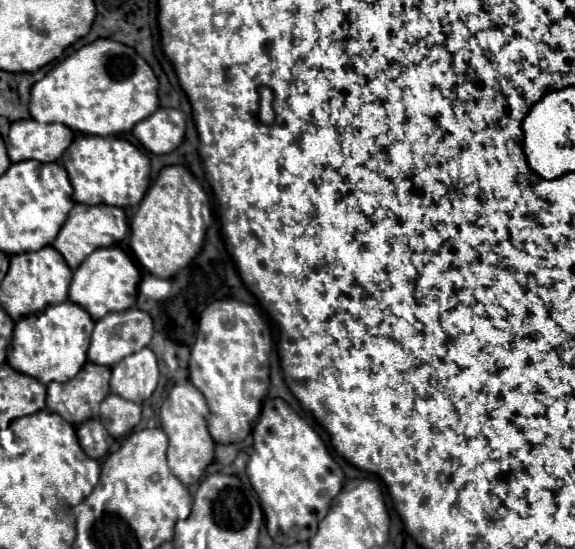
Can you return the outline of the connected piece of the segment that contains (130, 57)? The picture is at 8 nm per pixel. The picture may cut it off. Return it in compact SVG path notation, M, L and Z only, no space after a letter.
M97 39L57 63L33 85L29 112L39 123L63 123L89 135L119 135L159 109L157 87L155 73L135 49L113 39Z

